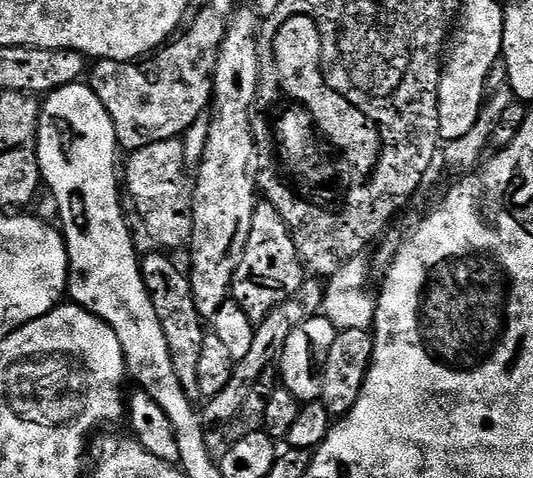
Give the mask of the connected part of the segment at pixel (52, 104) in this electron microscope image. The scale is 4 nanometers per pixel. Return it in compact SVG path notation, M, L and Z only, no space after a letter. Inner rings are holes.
M87 83L67 84L43 97L40 110L40 125L36 131L37 152L40 155L40 175L47 191L56 199L56 207L64 212L62 233L68 245L68 287L67 295L71 303L84 307L84 300L96 300L96 296L128 296L128 288L104 288L104 284L128 284L128 264L120 252L138 250L132 232L128 228L126 209L120 205L122 188L116 185L116 131L114 122L100 101L100 93L95 87L87 88Z

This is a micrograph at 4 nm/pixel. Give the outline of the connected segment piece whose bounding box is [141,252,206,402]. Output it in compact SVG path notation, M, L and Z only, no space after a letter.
M162 252L152 253L145 253L141 261L143 282L166 335L174 372L182 384L186 396L189 400L196 402L202 398L201 390L198 388L198 361L206 335L206 330L202 328L204 322L197 310L196 299L191 292L187 273L183 269L181 271L166 257L169 255Z

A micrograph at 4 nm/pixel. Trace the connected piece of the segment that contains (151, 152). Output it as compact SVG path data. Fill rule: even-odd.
M156 138L153 139L152 143L148 144L145 148L137 148L131 153L132 156L128 160L128 188L126 184L126 192L132 195L132 200L136 203L134 206L134 212L141 217L146 226L146 230L149 232L151 239L155 241L156 244L160 243L161 249L170 250L168 248L180 248L182 249L189 243L192 236L192 191L190 187L190 172L188 174L187 170L184 169L184 148L180 145L181 141L176 138Z

